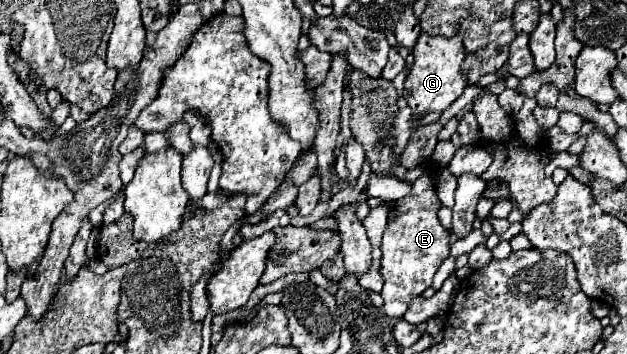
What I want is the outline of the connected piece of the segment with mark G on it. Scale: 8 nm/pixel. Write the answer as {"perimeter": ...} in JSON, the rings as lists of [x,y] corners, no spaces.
{"perimeter":[[[422,32],[418,44],[414,46],[414,66],[404,82],[404,100],[412,108],[414,114],[430,114],[444,112],[468,86],[466,72],[462,70],[462,60],[466,58],[466,50],[462,48],[462,38],[452,36],[432,36]]]}

